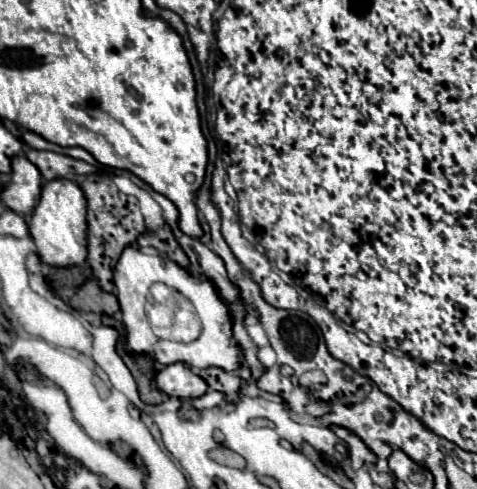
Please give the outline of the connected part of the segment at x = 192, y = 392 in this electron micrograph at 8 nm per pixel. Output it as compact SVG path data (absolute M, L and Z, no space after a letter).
M169 364L153 374L151 378L153 386L167 396L175 396L181 400L199 398L205 394L207 386L203 378L199 378L193 370L189 370L185 364Z

